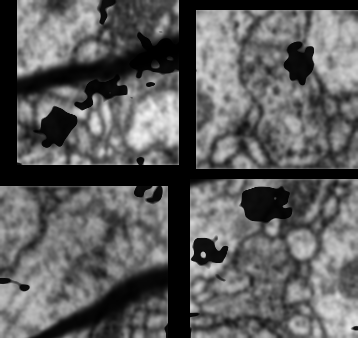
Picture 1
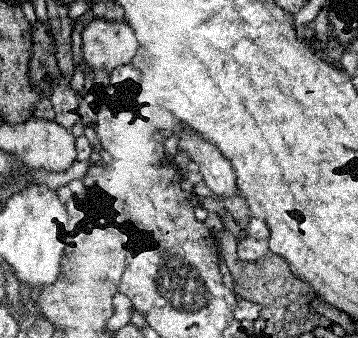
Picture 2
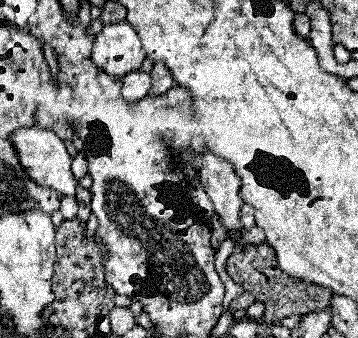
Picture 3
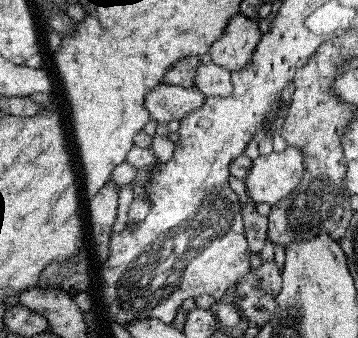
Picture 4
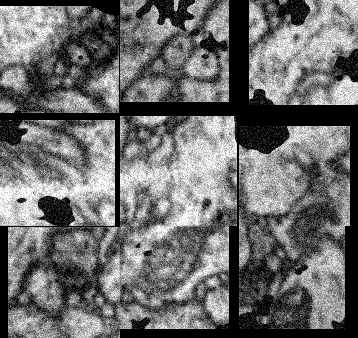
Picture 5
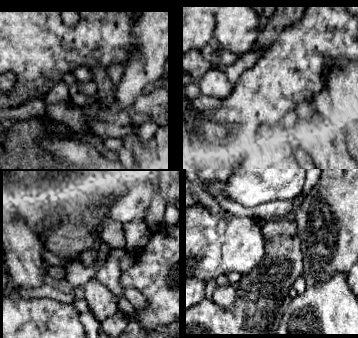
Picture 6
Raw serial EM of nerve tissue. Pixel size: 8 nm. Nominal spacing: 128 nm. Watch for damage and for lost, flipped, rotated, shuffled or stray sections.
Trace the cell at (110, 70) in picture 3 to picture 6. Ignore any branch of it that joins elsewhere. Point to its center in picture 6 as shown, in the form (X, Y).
(237, 24)

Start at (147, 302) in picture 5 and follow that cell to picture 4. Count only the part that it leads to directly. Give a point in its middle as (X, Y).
(163, 337)

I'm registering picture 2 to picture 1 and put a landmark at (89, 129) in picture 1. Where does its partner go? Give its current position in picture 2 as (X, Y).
(102, 145)

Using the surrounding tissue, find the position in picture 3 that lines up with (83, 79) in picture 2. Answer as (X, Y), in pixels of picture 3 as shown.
(90, 91)

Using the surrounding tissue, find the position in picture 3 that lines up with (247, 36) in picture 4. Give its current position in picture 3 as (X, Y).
(110, 35)

